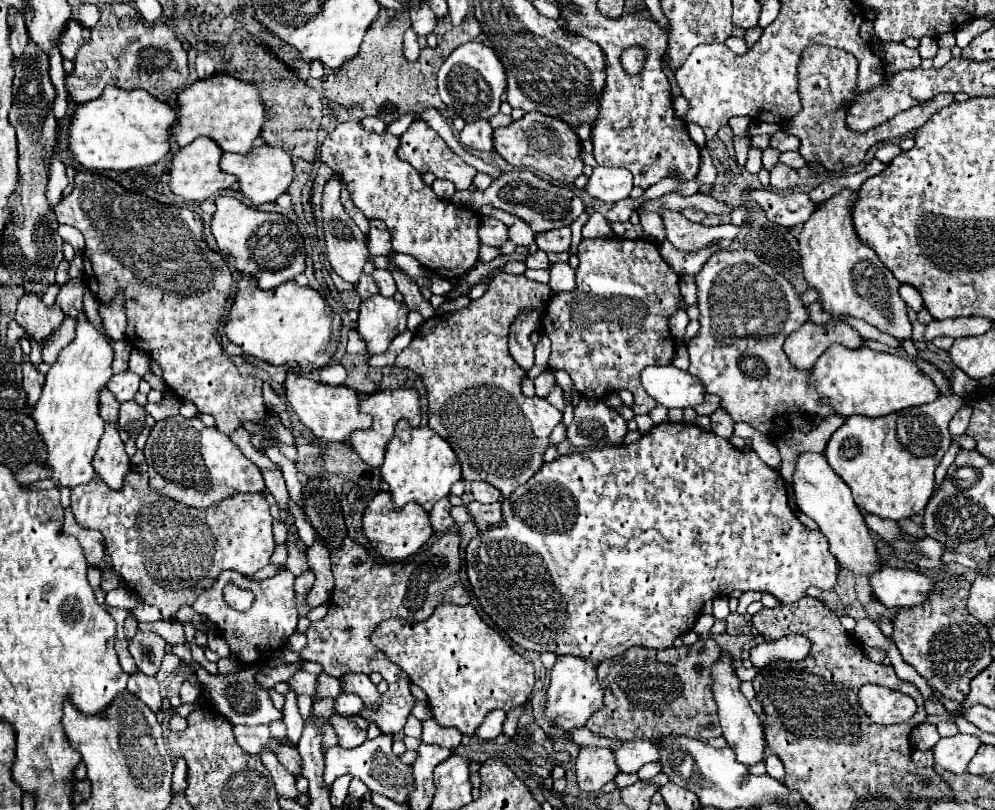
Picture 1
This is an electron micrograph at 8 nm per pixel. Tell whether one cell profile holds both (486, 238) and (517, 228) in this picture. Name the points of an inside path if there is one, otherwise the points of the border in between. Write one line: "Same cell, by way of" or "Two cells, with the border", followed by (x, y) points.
Two cells, with the border (483, 218), (493, 217), (497, 220), (503, 221), (503, 224), (505, 224), (505, 226), (507, 226), (508, 228), (509, 242)

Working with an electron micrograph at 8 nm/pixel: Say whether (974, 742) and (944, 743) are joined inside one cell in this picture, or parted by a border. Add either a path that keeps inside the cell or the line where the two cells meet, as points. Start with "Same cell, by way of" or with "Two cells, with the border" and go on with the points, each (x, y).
Same cell, by way of (959, 742)

